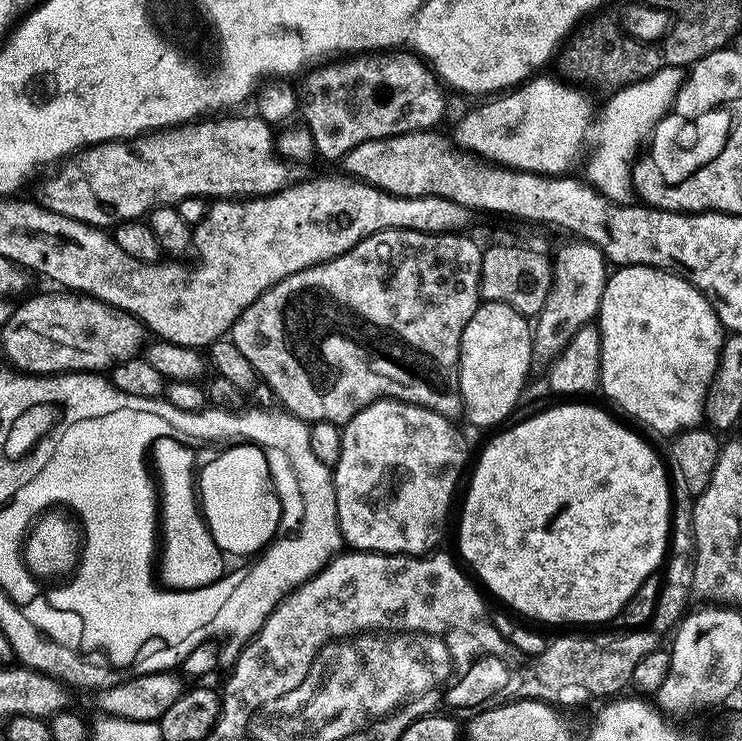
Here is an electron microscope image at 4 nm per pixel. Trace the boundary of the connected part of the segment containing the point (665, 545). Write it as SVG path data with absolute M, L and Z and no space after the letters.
M560 402L557 408L548 408L545 412L540 412L537 416L528 416L521 424L516 424L513 428L505 427L505 432L497 431L492 441L485 446L480 452L480 457L476 460L476 469L472 472L472 481L468 484L468 493L464 496L464 509L460 512L460 556L469 569L470 567L476 571L475 579L479 581L485 589L489 588L498 599L504 604L509 604L513 608L513 613L519 614L521 617L529 616L532 620L541 620L544 624L600 624L596 626L607 625L622 610L622 606L626 606L626 602L630 602L630 598L634 598L634 590L638 590L638 586L642 586L642 582L646 582L646 578L657 575L661 571L662 565L665 563L666 557L670 551L670 529L673 527L673 489L670 487L670 473L666 467L665 461L639 436L636 432L631 432L624 424L619 424L614 417L608 412L603 412L600 408L595 408L592 404L580 404L584 402Z

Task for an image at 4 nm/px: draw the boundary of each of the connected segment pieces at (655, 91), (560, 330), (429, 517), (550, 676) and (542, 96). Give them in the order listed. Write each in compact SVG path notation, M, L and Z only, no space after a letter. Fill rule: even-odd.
M663 68L624 88L617 88L609 95L612 97L609 98L604 113L601 116L599 113L598 123L594 128L594 143L583 165L583 168L585 167L583 175L587 183L597 188L603 196L624 202L631 197L628 195L633 195L634 157L645 147L646 141L656 131L657 124L673 111L676 95L684 84L684 78L685 73L681 69ZM595 140L596 145L594 145ZM640 147L642 148L639 150ZM587 160L588 165L586 165Z
M572 238L554 255L554 275L548 300L542 306L540 315L535 317L532 334L532 354L541 365L547 366L556 355L582 330L600 315L602 294L610 275L610 265L604 259L604 252L588 240Z
M401 400L367 404L342 428L342 454L332 474L338 522L343 543L358 552L384 552L387 556L423 556L437 547L456 483L468 460L468 444L447 416Z
M600 630L597 632L600 632L597 636L560 636L556 641L553 639L551 643L549 643L548 649L546 649L541 656L538 656L538 662L536 662L534 668L532 668L532 680L530 680L530 682L528 682L528 680L520 680L520 682L516 684L516 698L523 698L525 700L545 700L547 704L553 706L565 706L564 704L584 704L591 696L608 696L604 698L612 698L617 694L623 693L620 691L622 691L624 687L627 689L632 683L634 666L638 666L640 659L646 658L646 654L650 654L657 648L657 633L652 630Z
M537 74L531 80L523 83L518 88L513 88L503 94L497 95L495 98L488 98L483 101L484 104L481 108L470 107L455 121L456 136L454 140L461 149L469 151L473 156L479 156L481 160L486 160L490 164L498 164L501 168L513 168L519 172L533 172L539 176L562 176L573 171L572 167L576 163L581 163L582 157L586 152L586 145L590 140L590 133L594 128L594 112L592 116L592 100L587 96L583 87L577 86L575 83L569 82L563 78L557 78L555 75L548 76L549 74Z

